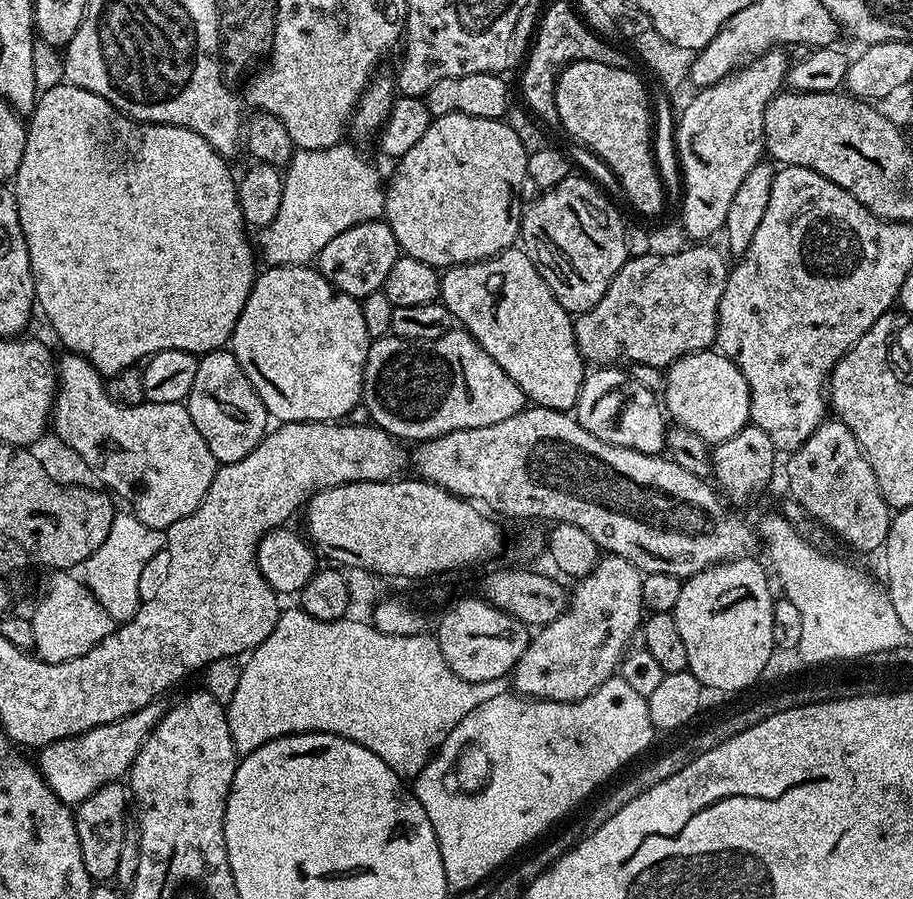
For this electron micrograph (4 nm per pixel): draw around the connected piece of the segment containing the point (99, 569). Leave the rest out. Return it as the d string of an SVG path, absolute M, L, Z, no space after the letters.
M131 513L118 515L110 524L107 534L103 535L99 547L88 561L85 561L84 570L86 570L86 584L89 591L99 601L100 605L107 610L112 620L117 623L127 623L136 615L138 608L142 603L140 597L140 580L146 566L155 558L156 554L163 551L166 544L165 533L158 528L146 526L136 516Z

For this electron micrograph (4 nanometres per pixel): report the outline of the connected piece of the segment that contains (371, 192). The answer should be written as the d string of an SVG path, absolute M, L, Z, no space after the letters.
M301 147L291 153L291 159L282 172L284 185L278 214L272 225L267 228L265 236L268 237L264 240L264 256L268 259L269 265L311 265L332 238L336 238L343 231L350 230L356 224L379 220L383 217L385 189L382 187L382 180L380 184L379 176L360 157L344 147L318 150Z

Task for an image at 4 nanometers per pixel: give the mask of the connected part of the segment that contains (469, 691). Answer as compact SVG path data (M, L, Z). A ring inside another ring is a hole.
M297 614L297 616L281 615L280 620L274 626L274 630L259 644L258 647L251 649L248 661L244 664L244 673L239 673L236 688L233 696L226 705L226 715L228 717L228 729L232 735L232 741L236 743L236 751L240 754L247 754L257 748L259 744L265 744L268 740L274 740L277 736L287 736L298 732L309 730L319 730L321 732L336 732L340 736L350 738L366 750L374 750L390 770L394 770L401 778L415 778L420 775L420 771L428 765L440 743L484 700L489 700L495 696L503 696L506 692L506 684L503 679L487 680L485 684L471 684L469 680L463 680L444 660L444 655L440 649L440 641L431 635L417 634L414 636L388 636L373 628L371 623L362 621L342 620L316 620L313 616Z

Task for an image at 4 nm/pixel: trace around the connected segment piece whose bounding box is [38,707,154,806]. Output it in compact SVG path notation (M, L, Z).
M151 707L140 708L137 712L132 712L120 720L115 720L112 724L98 726L80 736L69 736L67 740L58 740L54 744L41 747L39 749L40 764L38 763L38 771L43 776L45 784L65 804L79 806L88 796L93 796L103 784L119 781L131 769L134 758L140 753L141 746L148 738L150 725L154 720L152 711Z

